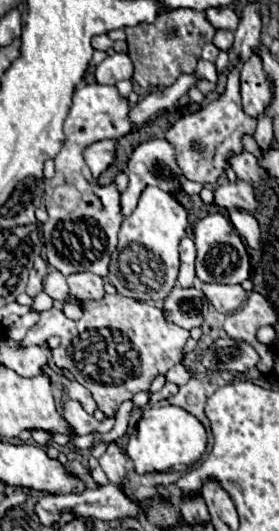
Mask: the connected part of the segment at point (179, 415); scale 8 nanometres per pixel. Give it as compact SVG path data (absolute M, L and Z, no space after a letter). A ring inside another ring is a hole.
M168 405L168 407L150 407L136 425L136 433L130 435L126 455L134 463L138 475L144 473L162 473L162 471L186 471L190 469L206 449L206 429L202 423L192 417L188 411Z

